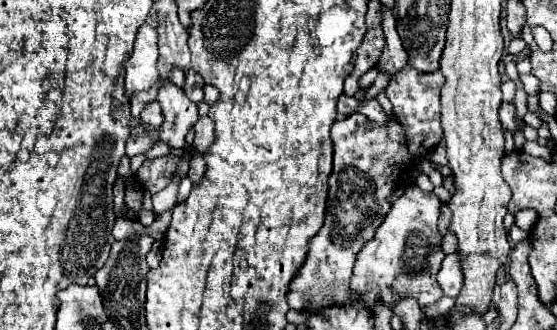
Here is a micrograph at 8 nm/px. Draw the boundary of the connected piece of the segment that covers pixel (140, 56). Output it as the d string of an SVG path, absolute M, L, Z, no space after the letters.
M144 23L138 29L136 41L134 41L134 51L132 51L130 59L126 61L124 89L126 89L128 99L138 91L148 91L158 81L156 59L158 59L156 31L150 23Z

